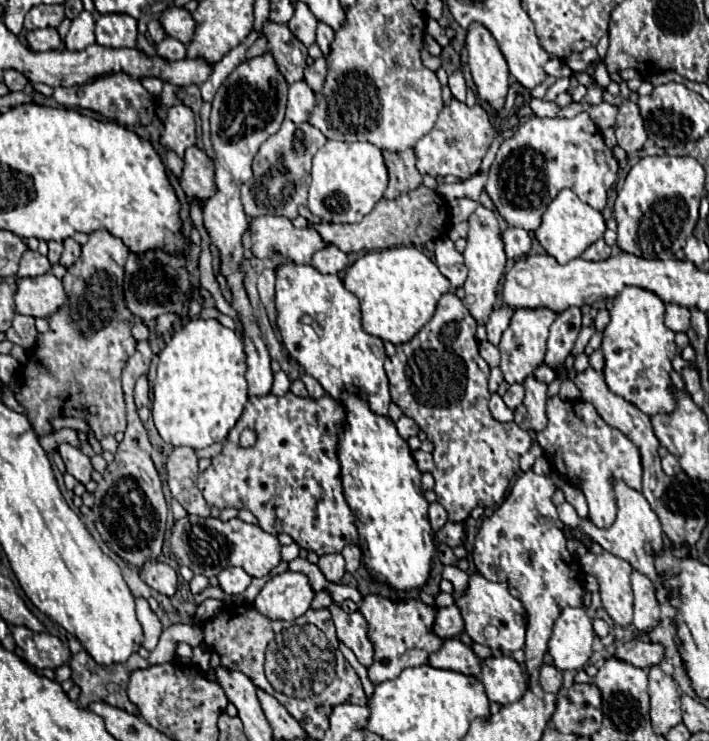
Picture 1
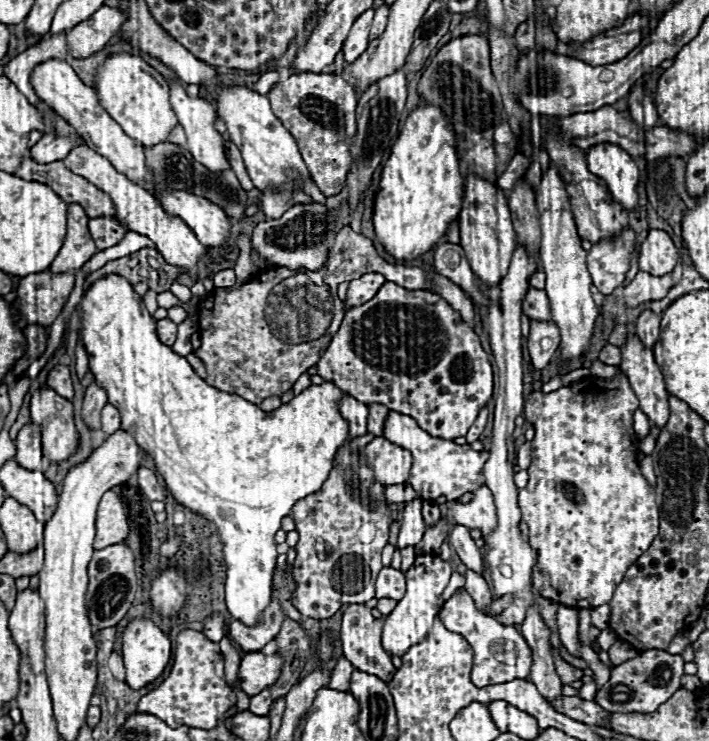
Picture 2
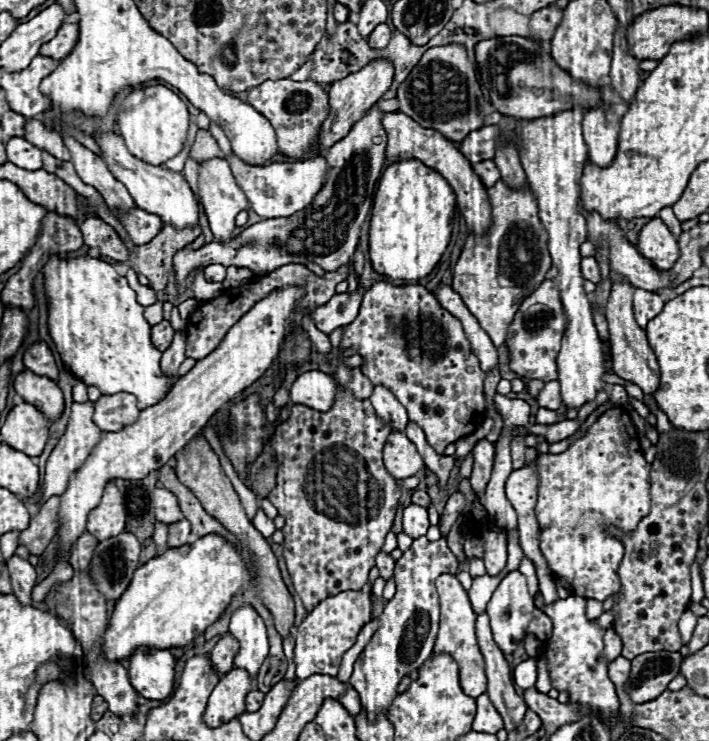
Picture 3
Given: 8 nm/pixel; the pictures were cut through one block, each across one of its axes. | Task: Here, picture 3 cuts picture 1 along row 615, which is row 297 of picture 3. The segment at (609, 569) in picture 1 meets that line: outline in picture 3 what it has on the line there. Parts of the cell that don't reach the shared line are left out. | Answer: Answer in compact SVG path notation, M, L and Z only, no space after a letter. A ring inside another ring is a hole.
M620 280L620 282L614 282L612 284L610 298L608 298L608 304L606 304L606 320L608 320L608 330L610 330L612 366L614 366L614 372L620 378L630 380L636 386L640 386L644 394L654 394L656 388L658 388L660 370L658 370L656 356L654 356L652 348L648 346L646 332L634 320L632 296L634 296L634 286L630 286L626 280Z

